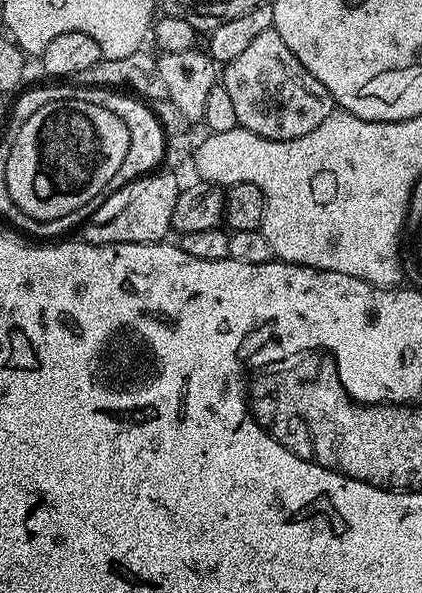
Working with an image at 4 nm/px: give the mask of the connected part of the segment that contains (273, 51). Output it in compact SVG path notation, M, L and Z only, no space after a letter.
M273 27L262 30L262 34L258 34L258 38L254 38L254 42L250 42L250 46L246 46L246 50L234 58L234 62L223 65L222 82L230 93L234 111L238 113L239 127L267 140L302 138L302 134L310 134L310 130L322 126L322 122L326 122L334 111L330 90L326 90L326 86L322 86L322 82L318 82L318 78L314 78L314 74L310 74L310 70L306 70L298 58L294 58L294 50L282 42L282 34L278 34Z

